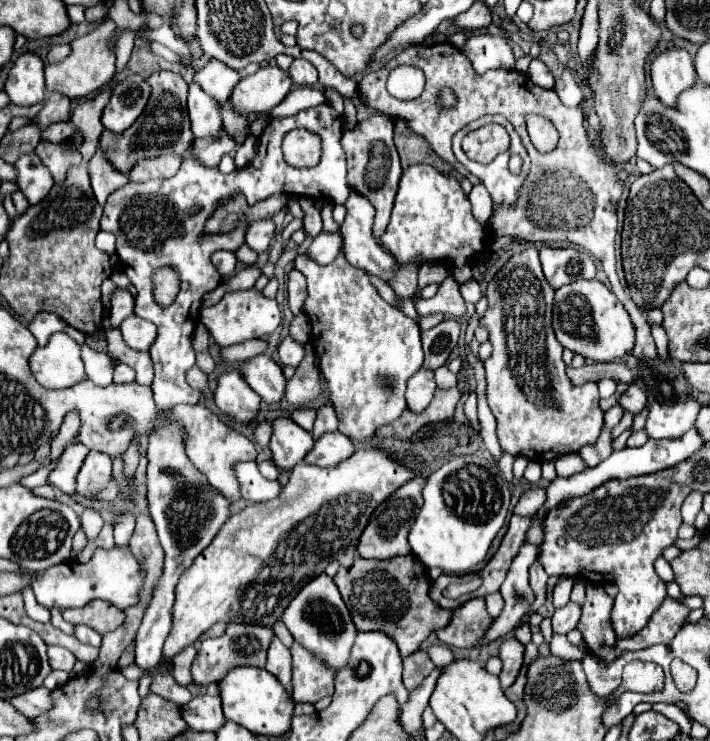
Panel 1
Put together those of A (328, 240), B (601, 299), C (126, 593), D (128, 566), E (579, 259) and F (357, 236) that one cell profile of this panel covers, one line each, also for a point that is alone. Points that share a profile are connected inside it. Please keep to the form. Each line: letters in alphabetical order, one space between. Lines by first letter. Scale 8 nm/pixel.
A
B
C D
E
F

